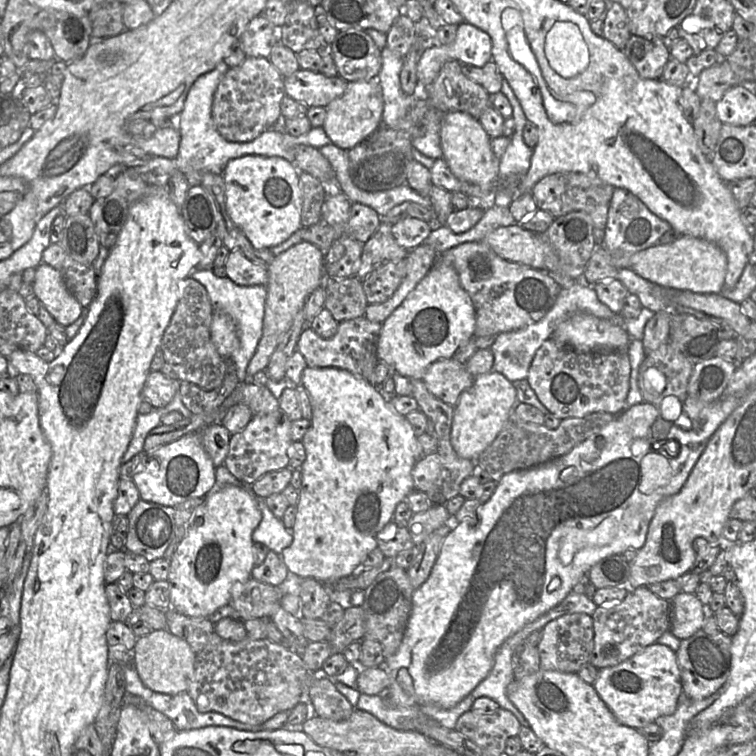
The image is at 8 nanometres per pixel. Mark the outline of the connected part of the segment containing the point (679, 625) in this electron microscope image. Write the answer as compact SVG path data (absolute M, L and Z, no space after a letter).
M680 592L671 600L672 623L670 632L680 640L703 629L709 608L695 593Z

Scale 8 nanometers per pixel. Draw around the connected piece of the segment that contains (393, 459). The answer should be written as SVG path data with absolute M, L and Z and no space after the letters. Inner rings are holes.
M311 368L303 370L301 385L307 390L312 405L312 420L308 431L303 436L301 442L306 451L306 459L301 466L302 484L297 503L297 515L294 524L294 537L290 546L282 551L283 560L288 570L297 576L307 579L313 578L323 583L332 601L337 602L344 610L351 605L352 590L336 591L330 583L353 574L358 566L363 563L367 555L378 546L379 533L393 521L393 515L397 504L407 498L414 490L413 469L421 459L421 451L418 437L415 435L410 423L405 416L398 414L390 403L376 389L376 386L369 383L364 378L355 375L347 370L339 368Z

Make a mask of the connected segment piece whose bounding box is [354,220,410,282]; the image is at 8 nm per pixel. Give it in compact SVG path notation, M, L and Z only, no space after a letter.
M382 220L376 232L363 244L360 266L354 275L361 282L379 266L404 259L410 251L396 243L391 232L392 225Z

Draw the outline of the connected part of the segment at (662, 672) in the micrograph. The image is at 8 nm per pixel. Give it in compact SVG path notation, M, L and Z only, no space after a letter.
M651 644L616 666L599 669L593 687L618 722L640 729L677 709L682 680L676 652L664 644Z

